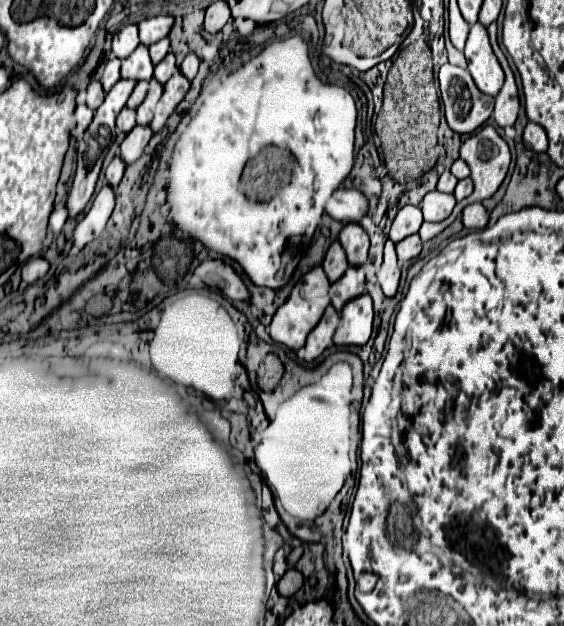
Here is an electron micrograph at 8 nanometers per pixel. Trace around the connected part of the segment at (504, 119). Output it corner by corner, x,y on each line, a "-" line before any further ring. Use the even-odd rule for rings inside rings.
491,24
487,30
489,30
493,52
499,58
499,64
501,64
501,68
505,72
505,84
503,84
501,92
495,96
495,112
493,112
495,122
501,128
505,128
505,126
513,126
515,120
517,120
519,106
521,106
521,102
519,102
519,90
517,90
517,84
515,84
515,76
513,76
513,72
509,68
509,62
507,62
503,50
497,44
497,24

